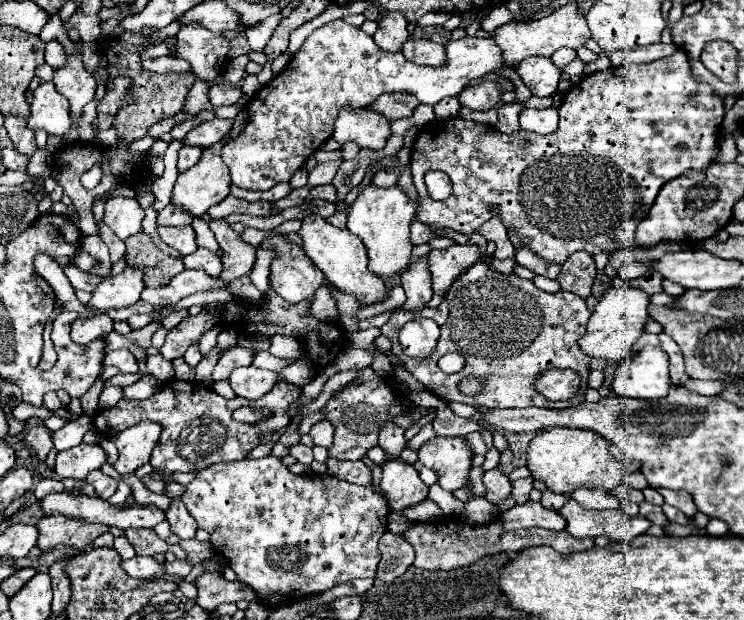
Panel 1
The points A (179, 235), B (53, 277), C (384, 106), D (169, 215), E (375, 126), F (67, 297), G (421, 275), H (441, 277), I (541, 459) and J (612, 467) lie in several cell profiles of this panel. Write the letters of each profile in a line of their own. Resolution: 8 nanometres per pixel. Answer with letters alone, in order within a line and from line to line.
A
B F
C
D
E
G
H
I J

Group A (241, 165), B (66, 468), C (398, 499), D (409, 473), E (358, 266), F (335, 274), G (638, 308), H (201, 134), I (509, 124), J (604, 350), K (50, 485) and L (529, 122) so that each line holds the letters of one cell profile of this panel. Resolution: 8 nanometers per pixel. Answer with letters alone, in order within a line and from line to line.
A
B
C D
E F
G J
H
I
K
L

